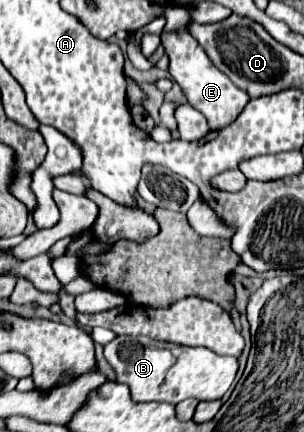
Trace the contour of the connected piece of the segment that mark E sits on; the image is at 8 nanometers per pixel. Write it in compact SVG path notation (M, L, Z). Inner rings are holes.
M184 31L163 32L161 44L168 55L170 65L170 75L174 81L184 89L190 105L194 105L204 117L208 119L210 129L218 131L236 121L236 117L244 111L244 105L248 105L250 95L236 87L228 75L224 75L218 67L212 65L204 49L195 38L184 38Z

